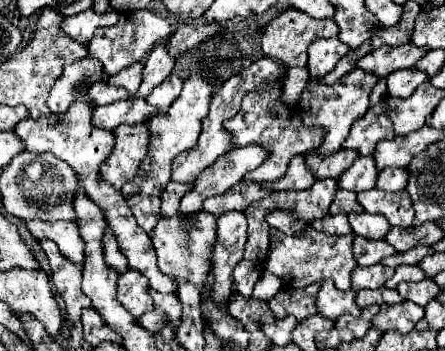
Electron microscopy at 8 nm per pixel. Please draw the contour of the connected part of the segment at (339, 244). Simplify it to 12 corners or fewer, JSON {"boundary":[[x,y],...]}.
{"boundary":[[269,228],[267,270],[287,288],[351,290],[353,234]]}

